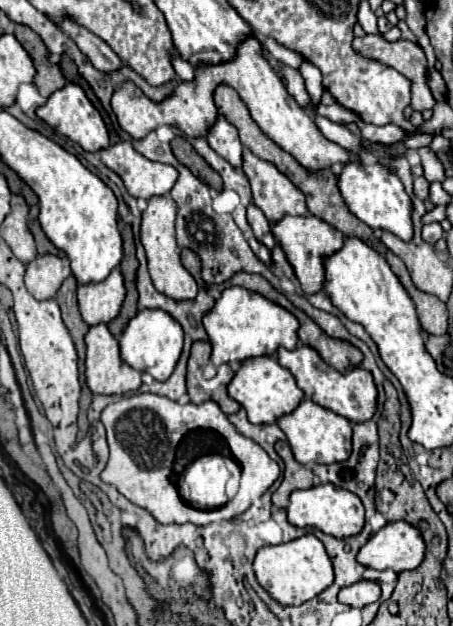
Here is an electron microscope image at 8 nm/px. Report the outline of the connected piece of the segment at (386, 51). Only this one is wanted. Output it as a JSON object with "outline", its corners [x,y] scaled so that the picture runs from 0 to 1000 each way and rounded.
{"outline":[[[806,56],[784,62],[779,75],[806,91],[876,110],[907,129],[907,171],[916,177],[956,174],[960,158],[943,136],[943,91],[929,72],[898,62],[859,69],[837,56]]]}

